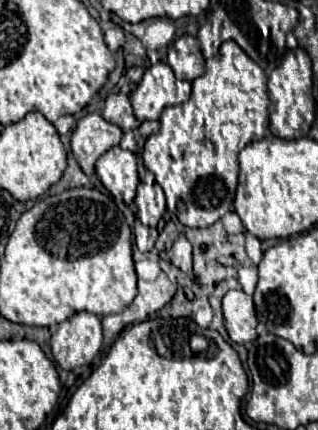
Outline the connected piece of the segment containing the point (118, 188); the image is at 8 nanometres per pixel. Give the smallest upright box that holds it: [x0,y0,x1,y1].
[96,147,138,205]

